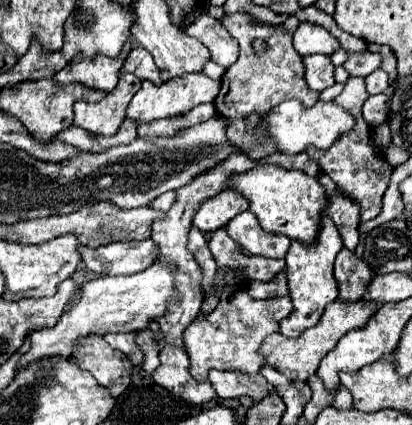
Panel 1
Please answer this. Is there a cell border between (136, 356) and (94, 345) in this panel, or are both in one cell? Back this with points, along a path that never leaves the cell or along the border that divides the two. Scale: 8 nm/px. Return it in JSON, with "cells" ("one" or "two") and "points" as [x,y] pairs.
{"cells":"two","points":[[106,337],[105,340],[114,349],[124,353],[132,361],[133,366]]}

